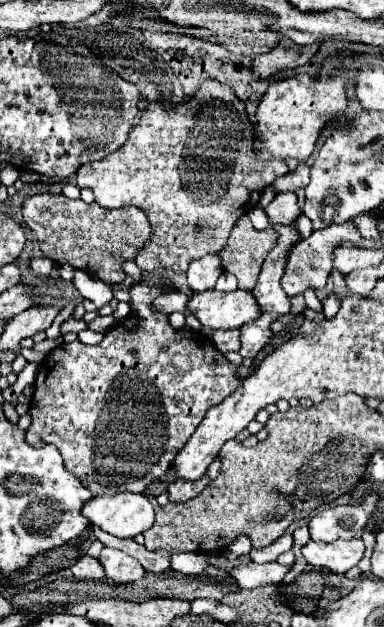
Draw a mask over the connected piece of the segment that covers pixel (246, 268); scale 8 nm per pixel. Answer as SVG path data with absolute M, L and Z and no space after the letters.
M247 215L235 223L227 243L219 251L219 257L223 271L229 271L237 277L239 289L251 291L255 287L261 263L275 245L275 235L277 233L273 229L257 231Z

